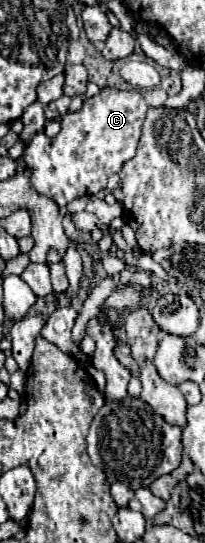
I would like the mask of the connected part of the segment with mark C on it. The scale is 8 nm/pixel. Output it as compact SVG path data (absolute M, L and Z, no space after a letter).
M101 88L101 92L93 98L87 98L83 108L79 112L67 112L61 118L61 132L53 138L45 134L35 134L31 142L27 144L23 152L23 160L27 168L33 170L31 184L39 194L45 194L53 198L59 206L65 206L67 202L79 198L79 196L89 196L105 190L107 178L115 172L121 172L123 164L129 162L135 156L139 136L141 136L141 124L145 120L147 104L143 96L135 90L117 90L117 88Z

